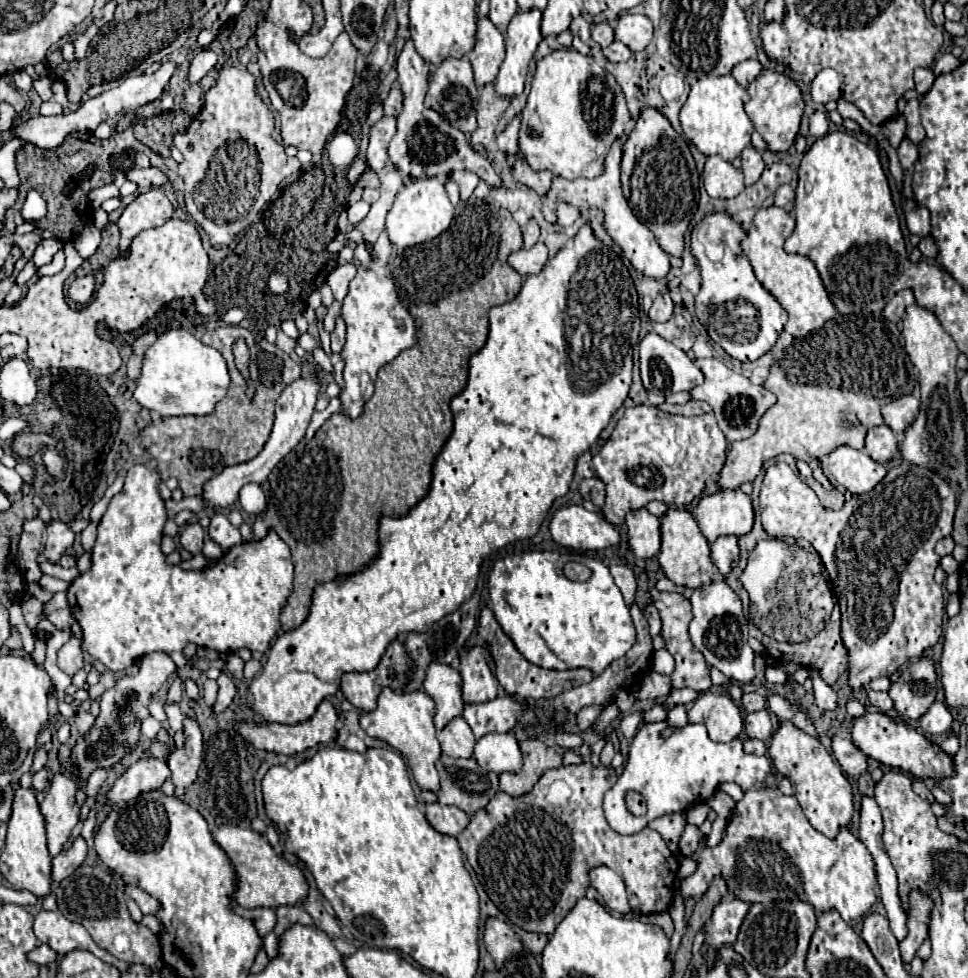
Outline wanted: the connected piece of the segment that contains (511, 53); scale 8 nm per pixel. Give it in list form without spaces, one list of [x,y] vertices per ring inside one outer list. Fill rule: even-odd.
[[[540,11],[516,13],[508,25],[506,33],[506,57],[500,65],[500,73],[494,81],[498,97],[518,97],[524,91],[524,79],[528,73],[528,63],[542,41],[540,35]]]

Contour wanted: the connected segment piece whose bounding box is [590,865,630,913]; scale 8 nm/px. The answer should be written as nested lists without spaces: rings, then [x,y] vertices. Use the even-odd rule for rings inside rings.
[[[604,865],[596,867],[590,873],[590,881],[592,881],[592,887],[596,887],[596,891],[604,897],[606,905],[612,911],[618,911],[618,913],[628,913],[630,911],[624,881],[616,871],[612,871]]]

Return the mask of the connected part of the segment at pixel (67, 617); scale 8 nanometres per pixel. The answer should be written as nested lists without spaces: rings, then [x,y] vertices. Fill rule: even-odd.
[[[58,609],[58,611],[52,611],[52,613],[46,615],[46,619],[48,619],[54,627],[58,627],[58,629],[68,629],[68,627],[72,625],[72,621],[74,621],[70,609]]]

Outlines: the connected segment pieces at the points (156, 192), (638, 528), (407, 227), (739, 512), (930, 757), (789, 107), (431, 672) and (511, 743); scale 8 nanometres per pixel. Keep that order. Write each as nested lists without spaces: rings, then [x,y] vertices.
[[[150,189],[148,193],[138,195],[122,213],[122,217],[118,219],[118,227],[122,233],[120,239],[120,255],[126,257],[132,239],[144,231],[144,229],[152,229],[152,227],[160,227],[164,225],[174,213],[172,203],[168,201],[168,197],[164,195],[164,191],[160,189]]]
[[[646,507],[638,511],[630,511],[626,515],[626,527],[628,527],[628,543],[636,557],[656,557],[660,553],[662,545],[662,531],[660,531],[660,519],[652,515]]]
[[[416,179],[398,193],[390,209],[390,215],[386,217],[386,233],[390,237],[390,243],[396,249],[404,251],[414,245],[436,239],[440,233],[444,233],[450,227],[452,217],[454,217],[454,207],[446,195],[444,181],[442,179]]]
[[[722,489],[700,499],[694,519],[708,543],[714,543],[722,535],[742,537],[754,523],[752,501],[740,489]]]
[[[866,713],[864,717],[854,721],[852,727],[852,741],[854,745],[868,757],[876,759],[878,763],[900,769],[904,773],[910,773],[914,779],[942,779],[946,775],[952,775],[952,757],[948,757],[938,745],[932,745],[924,735],[920,735],[916,729],[908,727],[902,721],[894,721],[892,717],[884,713]]]
[[[766,69],[766,71],[762,71],[762,75],[758,79],[754,79],[754,83],[750,83],[748,95],[750,95],[750,103],[746,103],[746,113],[748,113],[754,129],[766,141],[768,151],[786,153],[794,145],[794,139],[800,131],[804,107],[806,107],[798,81],[794,81],[792,77],[786,77],[782,73]]]
[[[430,663],[426,671],[424,691],[436,703],[436,729],[444,729],[454,717],[462,717],[464,699],[462,699],[462,677],[448,665]]]
[[[494,733],[478,739],[474,759],[484,771],[518,773],[522,769],[522,751],[512,733]]]

